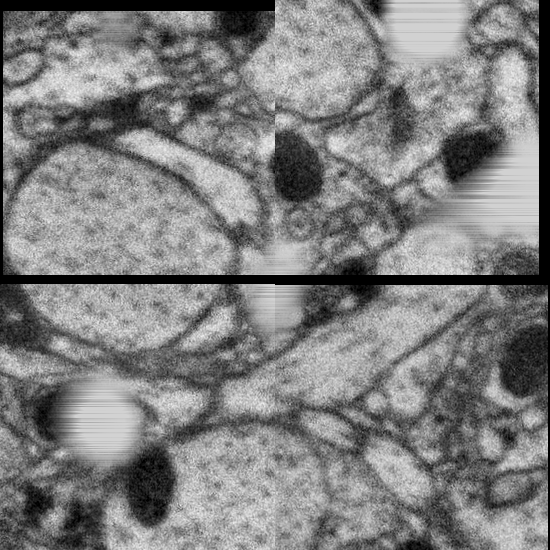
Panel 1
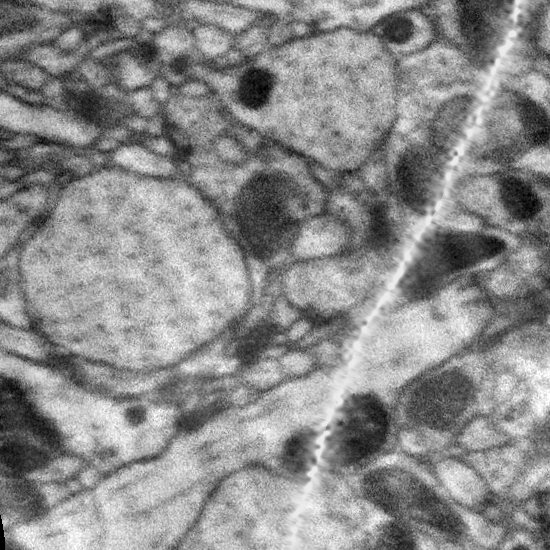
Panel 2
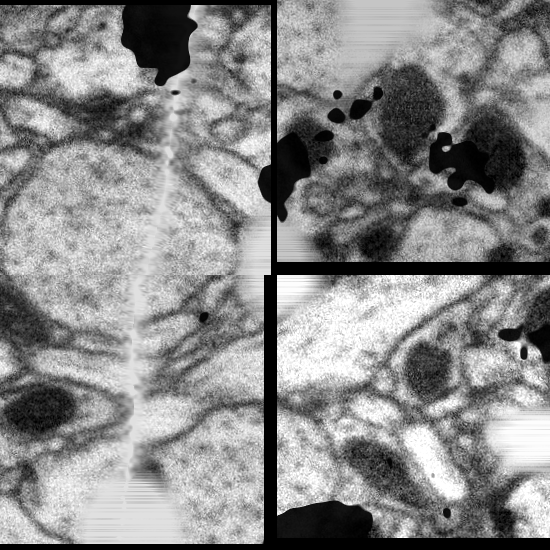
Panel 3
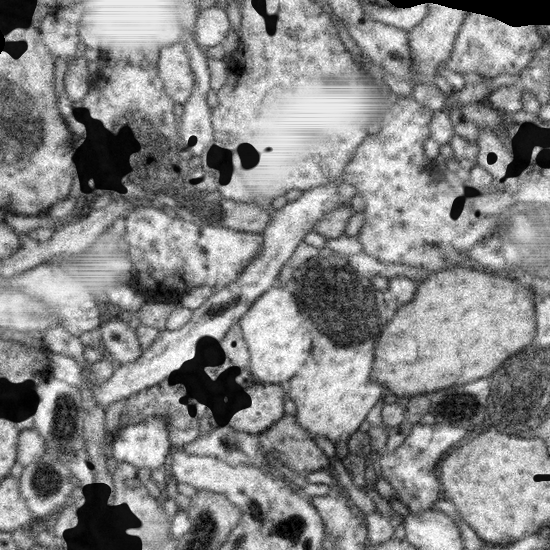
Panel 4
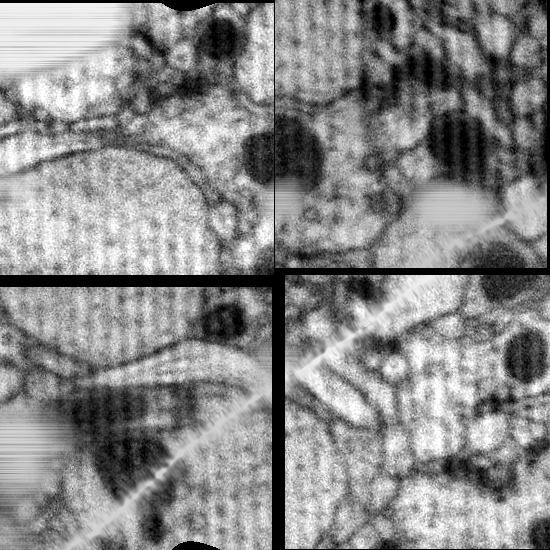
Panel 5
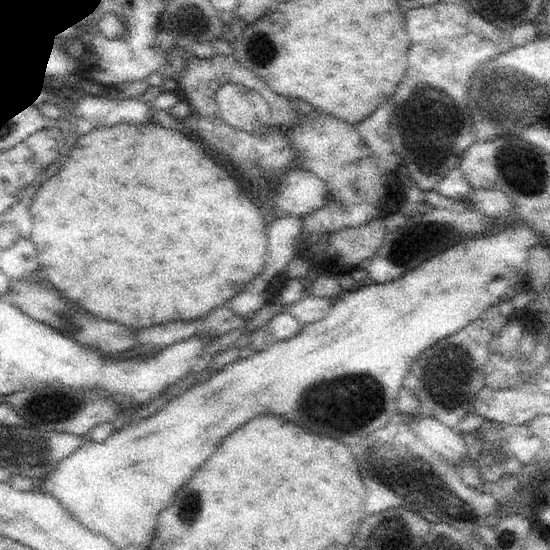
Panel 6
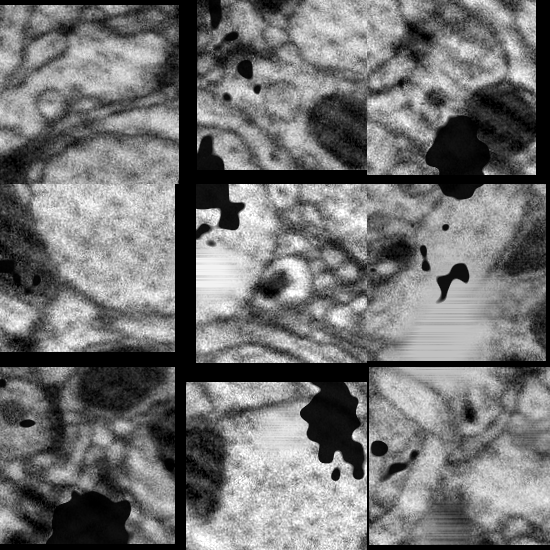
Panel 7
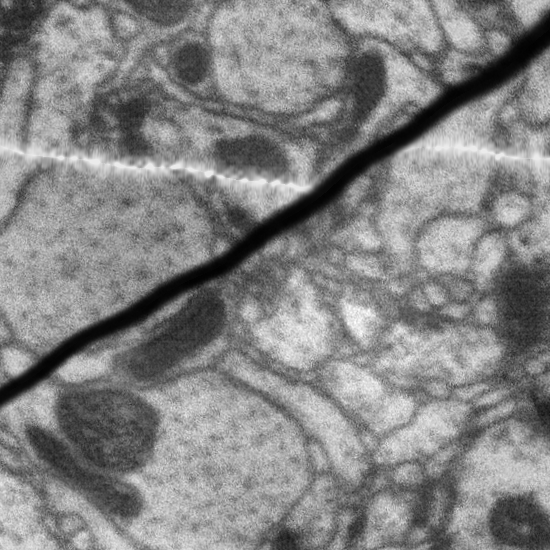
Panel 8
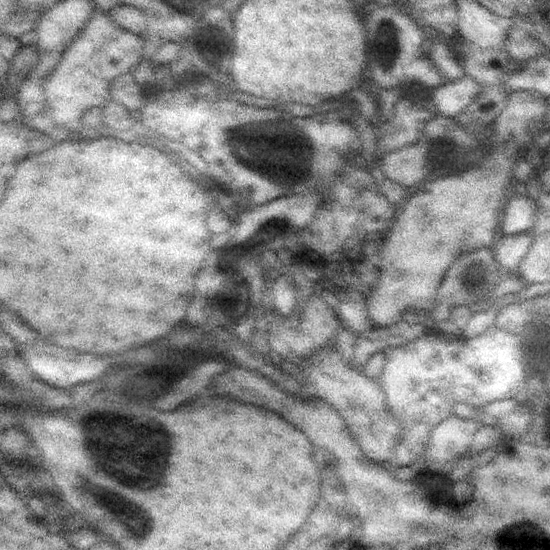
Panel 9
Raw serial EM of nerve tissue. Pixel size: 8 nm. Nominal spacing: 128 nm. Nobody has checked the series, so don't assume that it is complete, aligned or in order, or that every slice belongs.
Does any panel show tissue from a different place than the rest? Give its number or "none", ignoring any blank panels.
4

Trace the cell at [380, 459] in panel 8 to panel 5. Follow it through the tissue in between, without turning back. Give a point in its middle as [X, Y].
[490, 431]

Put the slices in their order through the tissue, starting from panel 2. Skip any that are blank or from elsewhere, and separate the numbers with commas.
2, 6, 3, 1, 7, 5, 9, 8

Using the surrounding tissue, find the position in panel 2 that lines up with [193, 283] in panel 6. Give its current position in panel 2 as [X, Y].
[184, 328]

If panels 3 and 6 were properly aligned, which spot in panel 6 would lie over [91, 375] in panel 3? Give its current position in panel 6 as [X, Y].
[129, 370]

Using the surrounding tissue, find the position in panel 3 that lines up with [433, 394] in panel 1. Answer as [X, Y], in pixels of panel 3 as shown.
[441, 357]

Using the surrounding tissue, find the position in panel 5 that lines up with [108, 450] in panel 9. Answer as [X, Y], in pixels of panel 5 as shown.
[111, 467]

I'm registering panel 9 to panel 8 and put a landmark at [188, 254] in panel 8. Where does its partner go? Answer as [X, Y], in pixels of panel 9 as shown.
[178, 233]

